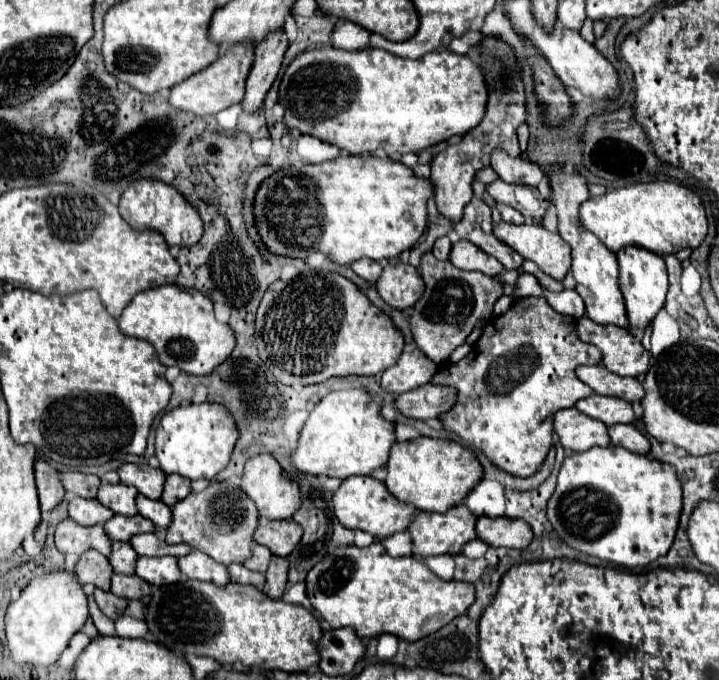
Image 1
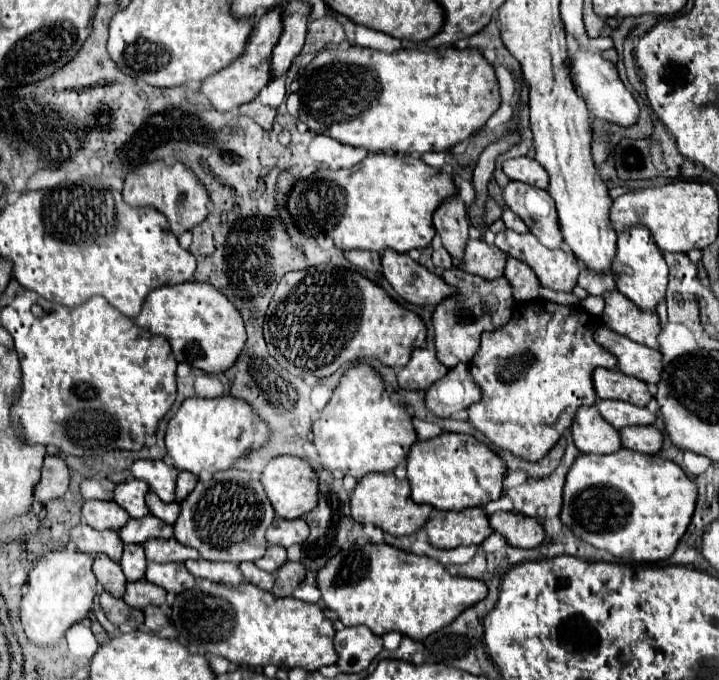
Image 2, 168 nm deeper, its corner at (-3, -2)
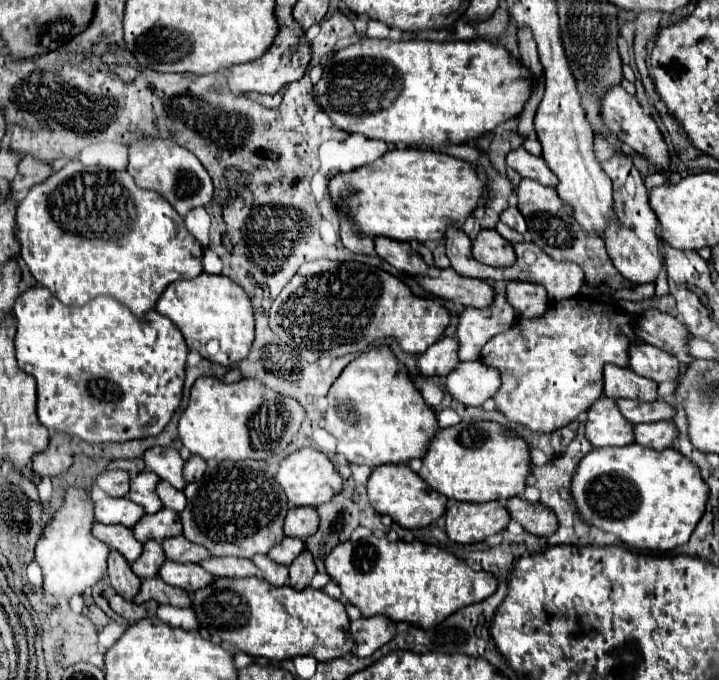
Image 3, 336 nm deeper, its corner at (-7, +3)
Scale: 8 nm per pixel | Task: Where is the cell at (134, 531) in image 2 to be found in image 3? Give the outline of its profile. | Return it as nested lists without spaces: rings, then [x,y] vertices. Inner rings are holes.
[[[162,508],[156,514],[146,514],[136,526],[134,526],[134,536],[138,542],[146,542],[146,540],[164,540],[164,538],[172,538],[182,534],[182,524],[180,524],[180,514],[170,510],[170,508]]]

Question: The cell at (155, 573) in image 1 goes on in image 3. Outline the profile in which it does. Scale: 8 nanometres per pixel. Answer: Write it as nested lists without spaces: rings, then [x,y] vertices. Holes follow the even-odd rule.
[[[166,560],[164,566],[160,568],[160,578],[166,584],[178,586],[186,592],[196,592],[196,590],[208,586],[214,576],[210,572],[206,572],[200,564],[180,564],[180,562]]]

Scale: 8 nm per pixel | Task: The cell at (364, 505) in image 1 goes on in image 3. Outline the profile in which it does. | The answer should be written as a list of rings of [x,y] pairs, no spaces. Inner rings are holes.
[[[382,464],[376,466],[368,480],[368,498],[376,512],[392,516],[396,524],[402,528],[414,530],[424,528],[444,516],[448,498],[438,494],[436,490],[430,490],[430,486],[408,466],[408,464]]]

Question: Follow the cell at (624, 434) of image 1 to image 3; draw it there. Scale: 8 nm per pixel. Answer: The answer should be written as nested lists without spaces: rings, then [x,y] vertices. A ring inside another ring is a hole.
[[[662,420],[656,424],[636,424],[634,434],[636,434],[638,444],[660,452],[674,444],[674,440],[678,438],[678,428],[674,426],[674,422]]]

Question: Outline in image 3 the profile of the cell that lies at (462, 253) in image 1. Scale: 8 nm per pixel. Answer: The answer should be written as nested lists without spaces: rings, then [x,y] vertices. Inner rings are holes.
[[[480,230],[472,242],[472,254],[486,266],[512,266],[516,260],[512,244],[496,230]]]

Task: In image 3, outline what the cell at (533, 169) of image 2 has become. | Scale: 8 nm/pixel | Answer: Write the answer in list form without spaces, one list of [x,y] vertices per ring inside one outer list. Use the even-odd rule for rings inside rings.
[[[518,148],[518,150],[512,150],[506,158],[508,166],[514,168],[522,178],[530,178],[530,180],[536,180],[544,186],[556,186],[558,184],[558,178],[556,174],[548,168],[548,164],[544,162],[544,158],[540,156],[532,156],[528,150],[524,148]]]

